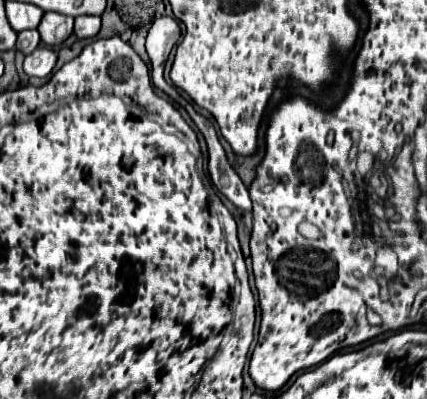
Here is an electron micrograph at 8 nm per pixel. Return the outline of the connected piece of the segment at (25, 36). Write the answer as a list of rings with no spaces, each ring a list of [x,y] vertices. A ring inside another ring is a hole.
[[[23,30],[23,32],[19,32],[17,50],[21,50],[23,54],[31,54],[39,44],[41,44],[41,40],[39,40],[39,32],[37,30]]]

